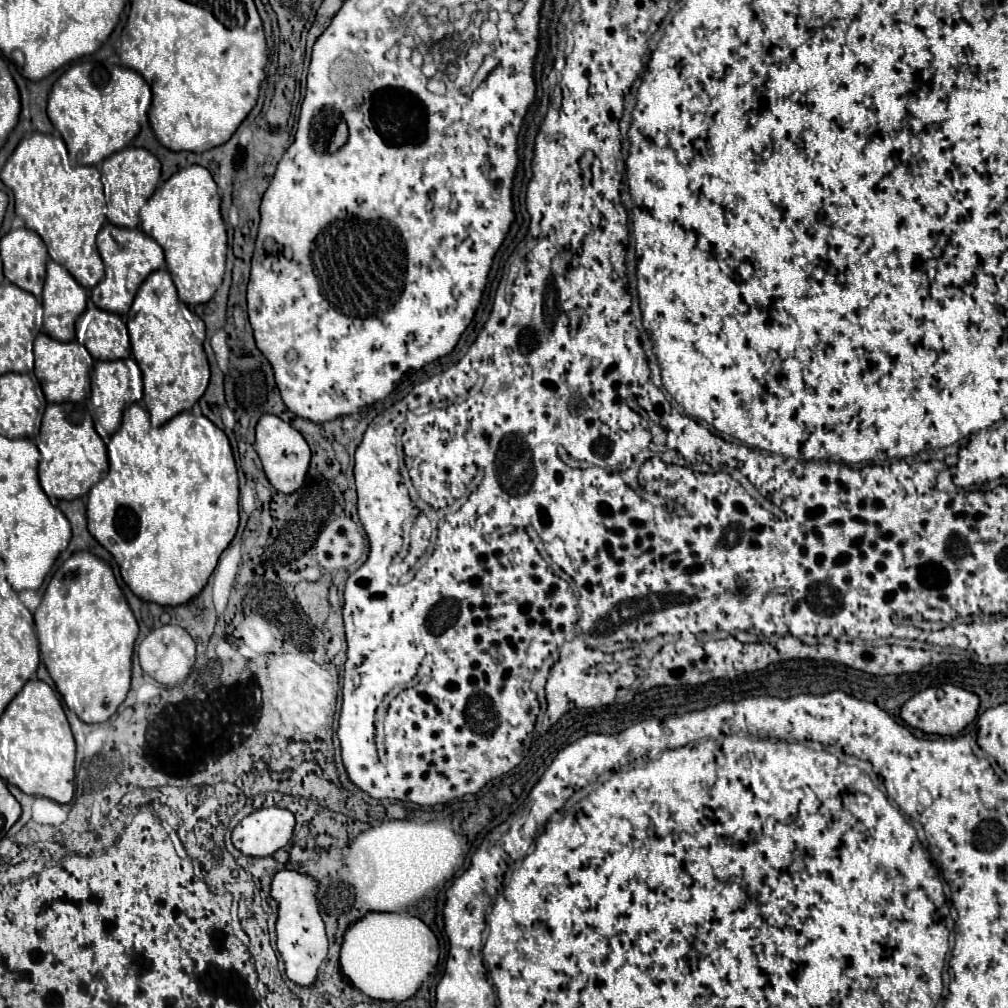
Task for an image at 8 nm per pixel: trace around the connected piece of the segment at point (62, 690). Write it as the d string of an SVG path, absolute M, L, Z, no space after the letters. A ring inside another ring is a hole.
M87 551L73 553L51 577L45 589L45 595L41 599L41 605L33 615L35 615L35 629L39 637L41 659L47 671L51 671L51 679L55 681L57 693L61 695L63 703L85 723L107 721L123 703L129 691L131 657L133 657L133 645L139 631L133 611L129 609L111 567L103 559Z

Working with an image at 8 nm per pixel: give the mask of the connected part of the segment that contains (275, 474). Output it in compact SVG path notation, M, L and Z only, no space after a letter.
M263 415L257 423L255 449L259 453L259 459L263 463L263 469L265 469L269 483L277 491L291 495L299 487L303 487L307 473L309 473L309 465L311 465L311 449L309 449L305 437L297 429L293 429L289 423L281 421L275 415Z

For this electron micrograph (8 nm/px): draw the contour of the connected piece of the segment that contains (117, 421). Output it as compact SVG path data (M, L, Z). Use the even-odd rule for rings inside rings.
M128 358L119 361L97 361L93 368L93 391L91 401L95 405L97 417L107 433L113 433L121 425L121 415L125 407L139 402L143 397L143 376L137 362Z

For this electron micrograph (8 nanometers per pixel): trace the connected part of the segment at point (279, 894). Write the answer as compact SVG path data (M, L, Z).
M279 871L271 883L271 897L279 903L277 949L285 961L287 977L297 985L311 985L328 953L328 938L315 899L317 883L297 871Z

